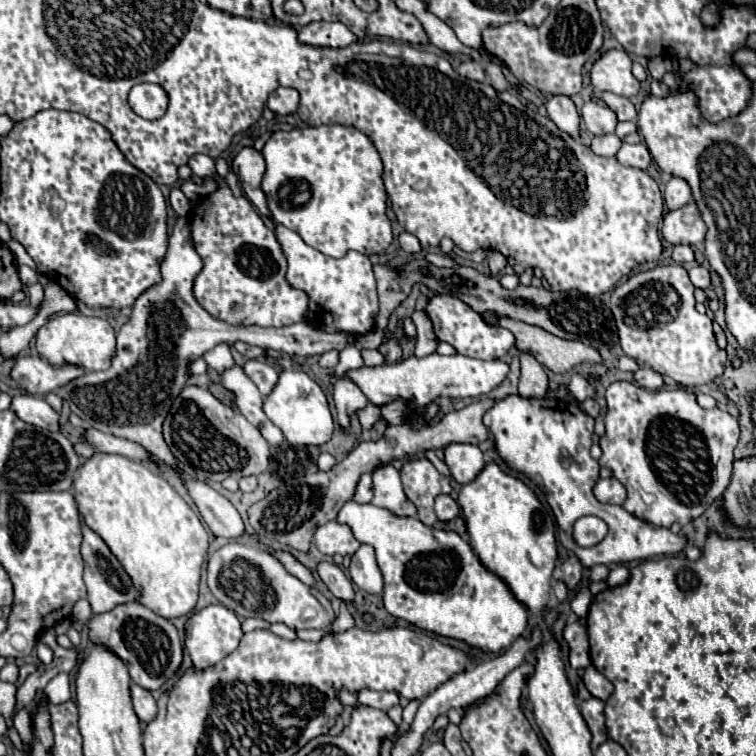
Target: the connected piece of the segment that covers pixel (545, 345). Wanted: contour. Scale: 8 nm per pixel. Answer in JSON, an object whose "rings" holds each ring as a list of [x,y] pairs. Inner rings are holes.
{"rings":[[[501,317],[499,325],[515,335],[519,351],[533,353],[537,361],[553,373],[567,373],[579,363],[603,363],[599,351],[583,345],[581,341],[559,339],[541,327],[533,327],[509,317]]]}

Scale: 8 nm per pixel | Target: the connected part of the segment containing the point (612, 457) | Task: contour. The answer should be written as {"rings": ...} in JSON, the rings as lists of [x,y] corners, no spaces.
{"rings":[[[617,381],[617,383],[611,383],[607,387],[607,415],[605,415],[605,427],[607,427],[607,435],[599,441],[601,449],[603,449],[603,455],[599,459],[599,465],[601,467],[607,467],[613,471],[613,477],[627,489],[627,499],[623,503],[625,511],[629,511],[631,515],[647,521],[647,523],[653,523],[657,527],[671,527],[673,523],[681,523],[681,525],[687,525],[691,523],[693,519],[697,519],[717,497],[721,497],[721,493],[725,491],[725,487],[729,485],[729,477],[731,477],[731,459],[733,459],[733,449],[737,447],[737,439],[739,439],[739,421],[735,415],[715,407],[715,409],[703,409],[699,407],[697,399],[695,399],[695,393],[687,391],[687,389],[659,389],[659,391],[647,391],[643,387],[637,387],[633,383],[627,383],[627,381]]]}

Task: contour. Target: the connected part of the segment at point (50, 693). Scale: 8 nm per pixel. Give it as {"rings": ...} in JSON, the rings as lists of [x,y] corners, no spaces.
{"rings":[[[59,673],[57,677],[53,677],[47,687],[45,687],[45,693],[49,697],[49,701],[53,705],[61,705],[65,701],[71,699],[71,689],[69,689],[69,675],[67,673]]]}

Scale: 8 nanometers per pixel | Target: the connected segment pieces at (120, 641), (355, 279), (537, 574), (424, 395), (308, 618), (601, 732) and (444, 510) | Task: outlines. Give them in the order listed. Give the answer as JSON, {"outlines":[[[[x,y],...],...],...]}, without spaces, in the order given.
{"outlines":[[[[127,603],[125,607],[115,607],[105,615],[95,615],[89,621],[89,629],[89,643],[103,643],[111,647],[127,661],[131,679],[143,689],[161,689],[183,663],[181,639],[173,623],[141,603]]],[[[277,225],[275,235],[285,251],[289,269],[287,279],[291,287],[297,287],[309,295],[309,315],[319,315],[319,325],[327,331],[369,331],[373,317],[379,311],[377,283],[373,265],[367,255],[349,251],[349,255],[335,259],[309,247],[295,231]]],[[[489,461],[473,481],[463,485],[457,503],[465,515],[469,543],[481,563],[509,583],[515,597],[529,609],[529,623],[539,623],[549,603],[557,541],[553,519],[543,509],[533,489],[529,489],[521,479],[505,473],[495,461]]],[[[427,355],[427,357],[409,357],[395,365],[381,367],[361,367],[357,371],[349,371],[349,377],[359,385],[359,389],[367,395],[367,399],[375,405],[387,405],[391,401],[415,401],[419,407],[429,405],[437,397],[449,399],[467,399],[467,397],[483,397],[493,391],[507,377],[509,365],[500,359],[481,360],[465,355]]],[[[227,543],[217,549],[207,563],[207,585],[211,593],[239,617],[265,619],[269,623],[285,623],[291,629],[327,629],[335,613],[325,595],[305,587],[291,577],[285,567],[269,553],[247,543]]],[[[587,699],[581,703],[581,715],[593,735],[591,739],[591,749],[595,751],[603,741],[607,741],[607,733],[605,733],[605,715],[603,715],[605,703],[601,699]]],[[[439,495],[435,499],[435,513],[439,521],[451,521],[459,515],[459,505],[449,495]]]]}

